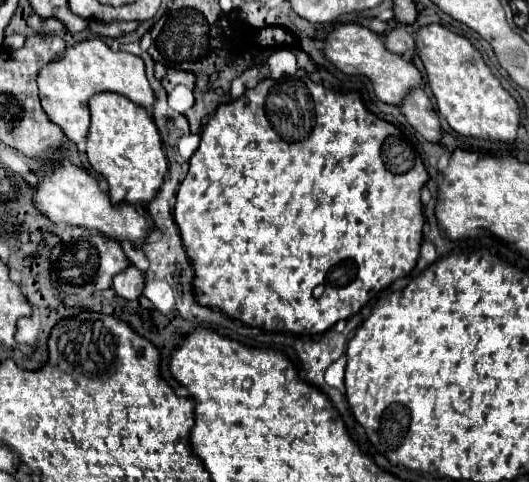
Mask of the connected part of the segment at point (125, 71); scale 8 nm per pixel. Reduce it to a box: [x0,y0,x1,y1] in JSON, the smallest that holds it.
[38,38,156,142]

